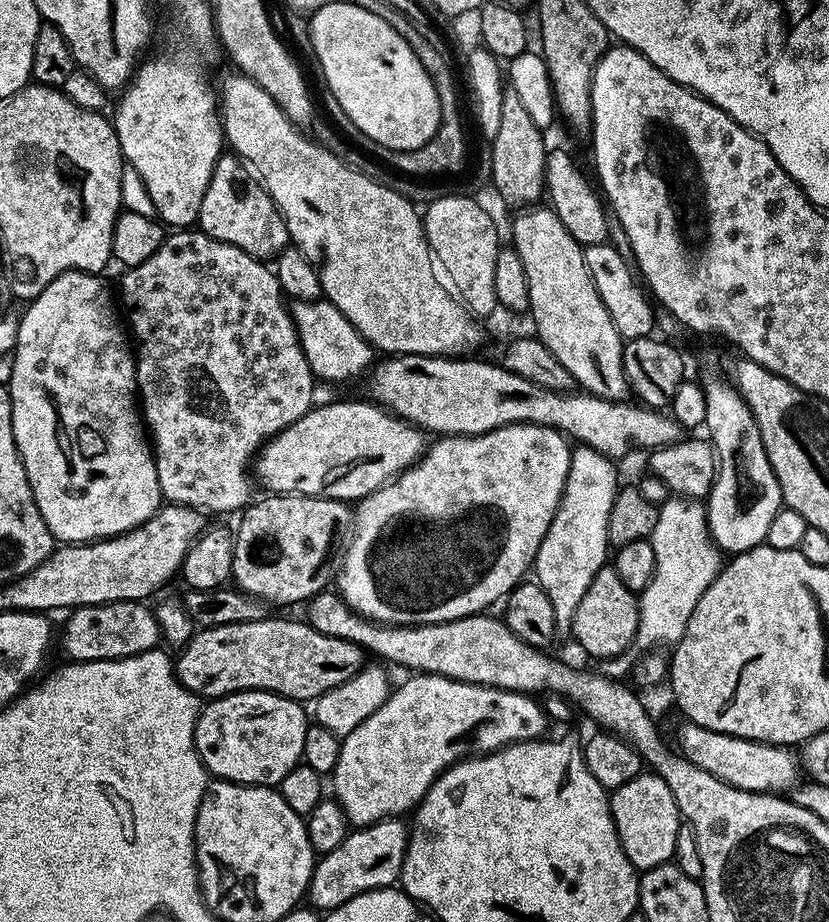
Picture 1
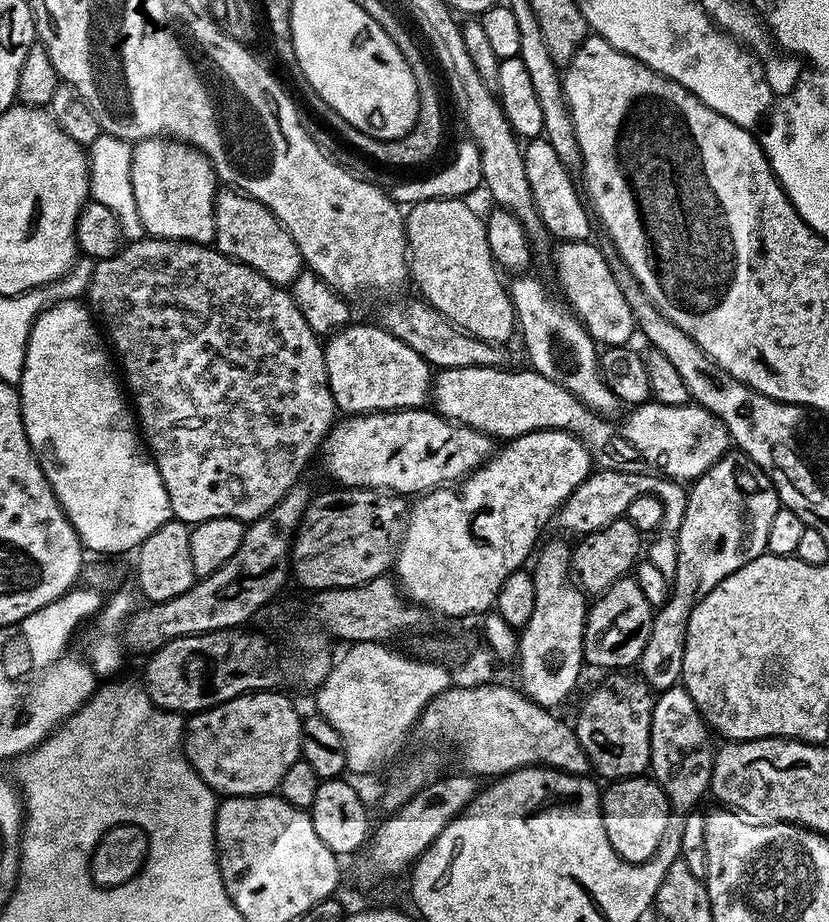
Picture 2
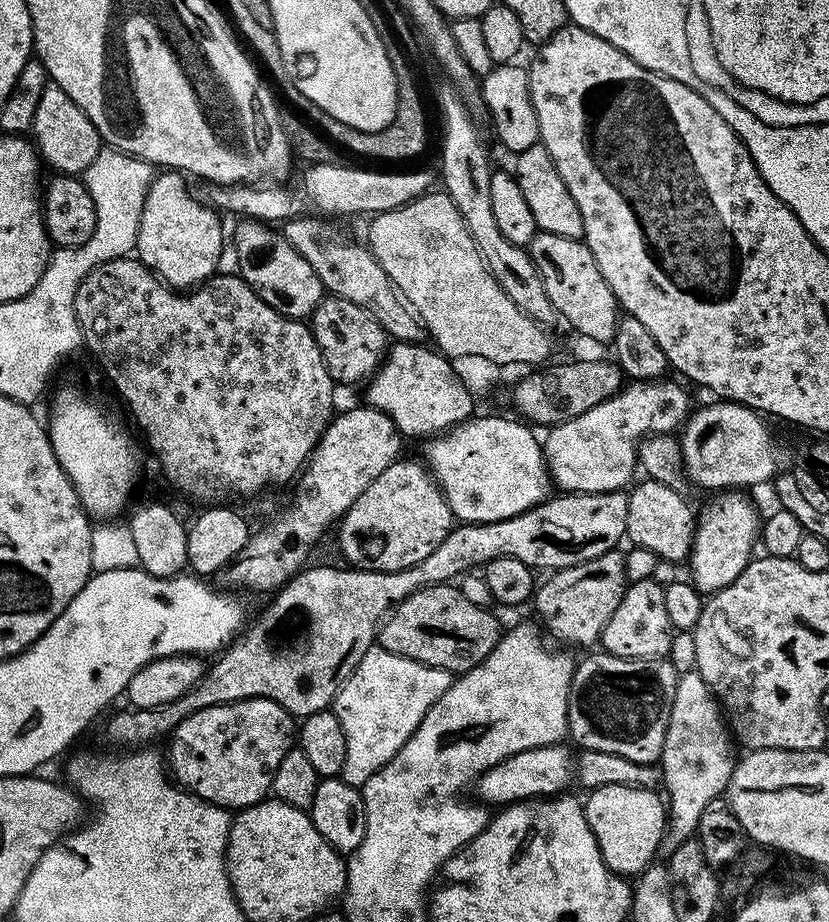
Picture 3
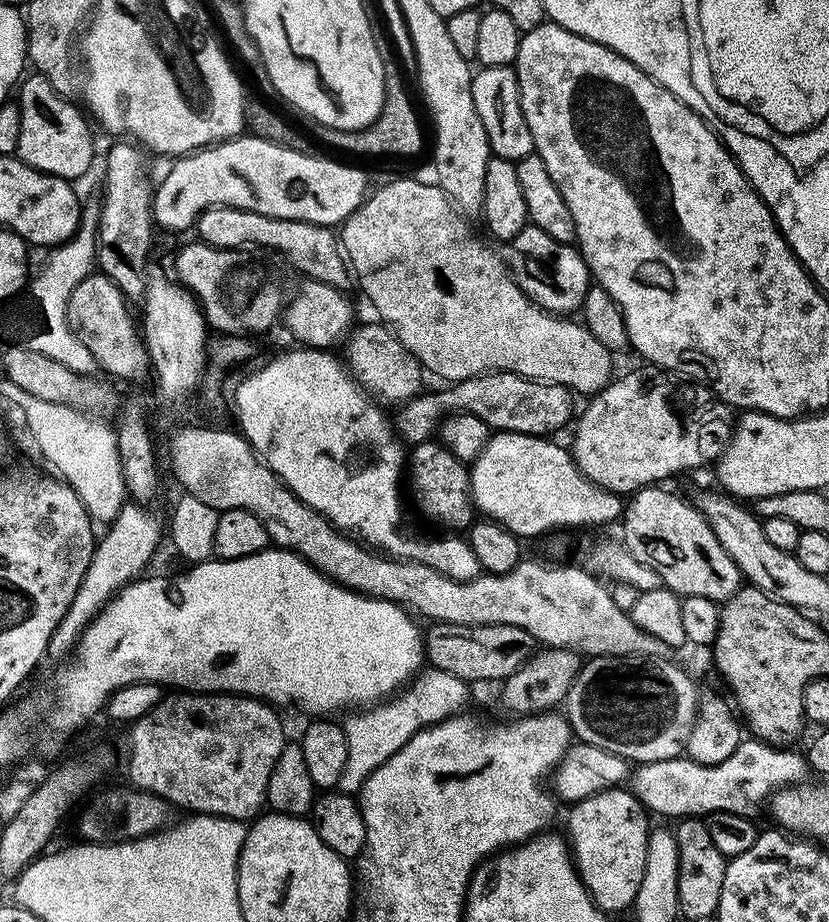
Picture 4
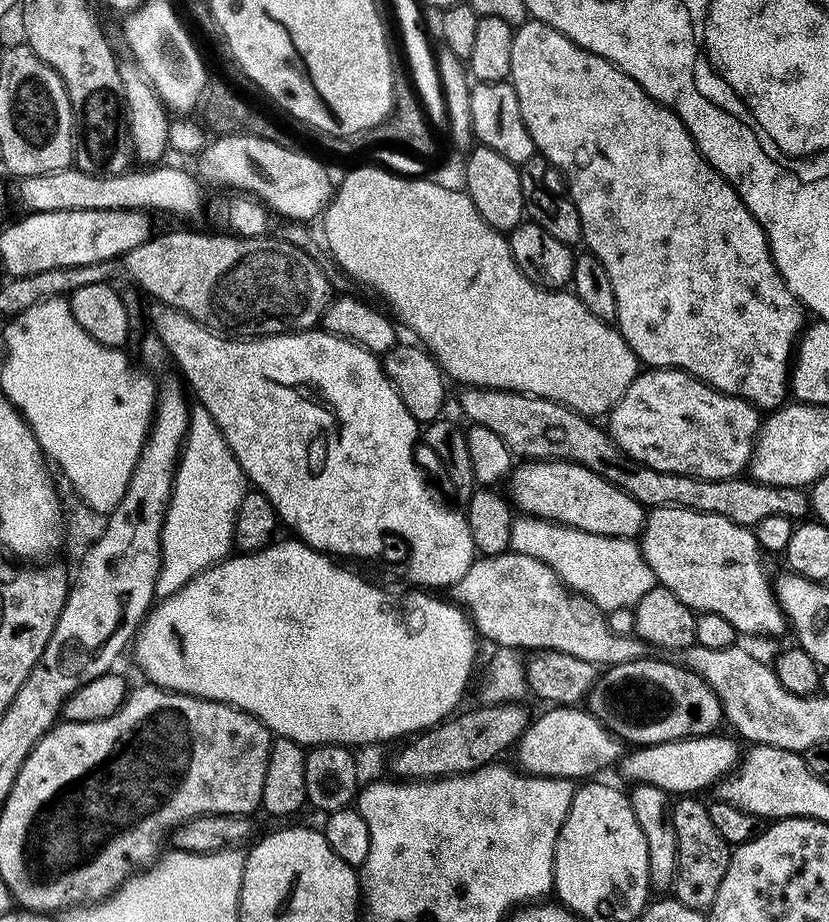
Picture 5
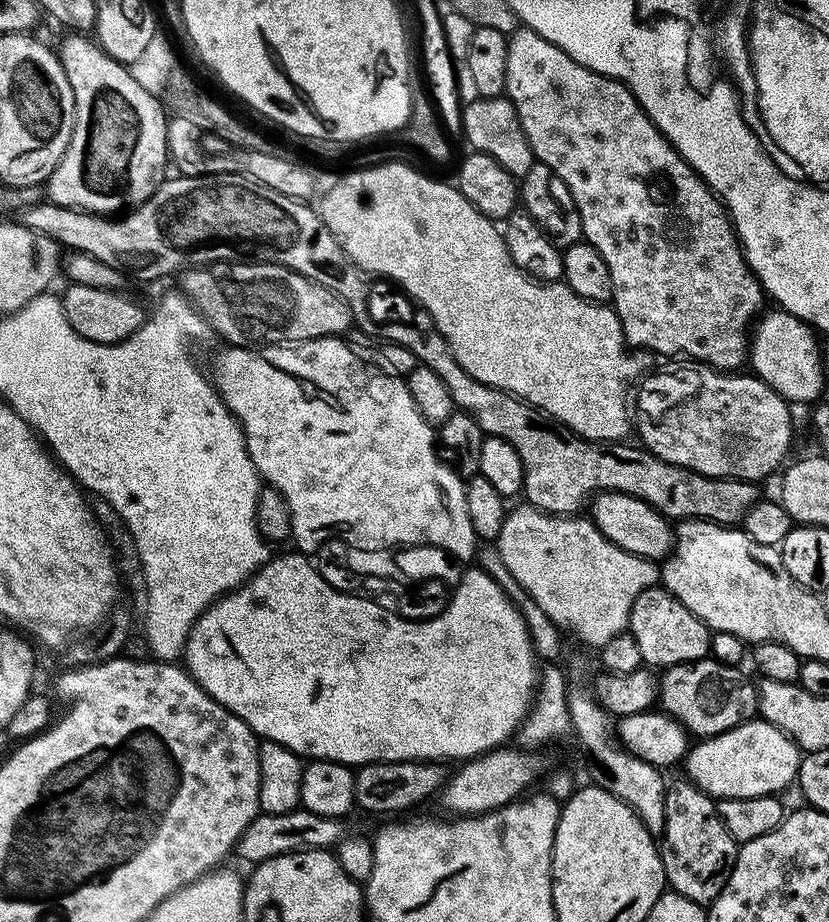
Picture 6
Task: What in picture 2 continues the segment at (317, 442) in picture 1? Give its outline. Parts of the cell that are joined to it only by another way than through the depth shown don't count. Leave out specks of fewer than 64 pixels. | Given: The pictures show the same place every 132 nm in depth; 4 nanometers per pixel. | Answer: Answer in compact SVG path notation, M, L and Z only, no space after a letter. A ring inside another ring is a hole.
M402 408L341 419L328 433L322 456L324 452L324 468L329 478L337 480L341 489L374 488L393 494L423 494L471 476L493 455L492 444L483 432L447 420L435 410Z

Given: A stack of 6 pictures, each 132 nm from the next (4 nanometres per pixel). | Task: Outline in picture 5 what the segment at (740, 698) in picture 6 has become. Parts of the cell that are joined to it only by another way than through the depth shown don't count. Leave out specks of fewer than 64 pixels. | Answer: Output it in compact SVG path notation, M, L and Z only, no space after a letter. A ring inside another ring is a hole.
M631 660L625 664L613 664L608 672L597 679L596 685L588 693L587 711L591 712L603 728L628 746L661 744L675 740L689 740L691 736L710 736L724 720L724 711L718 694L698 674L694 674L681 663L671 664L668 660Z

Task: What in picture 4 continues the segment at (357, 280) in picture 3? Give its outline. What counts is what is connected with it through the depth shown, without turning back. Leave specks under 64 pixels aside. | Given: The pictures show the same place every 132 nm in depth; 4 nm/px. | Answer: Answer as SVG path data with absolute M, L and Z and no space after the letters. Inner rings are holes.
M208 208L194 221L194 232L201 241L214 248L269 248L285 257L293 269L296 268L310 280L317 280L344 290L350 284L350 268L346 263L344 246L339 235L331 227L311 224L290 218L274 218L241 208Z

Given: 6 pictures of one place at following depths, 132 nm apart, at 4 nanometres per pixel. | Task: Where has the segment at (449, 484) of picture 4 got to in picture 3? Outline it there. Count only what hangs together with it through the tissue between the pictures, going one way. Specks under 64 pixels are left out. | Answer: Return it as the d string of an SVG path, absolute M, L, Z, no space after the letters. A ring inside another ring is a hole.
M401 458L394 461L377 480L372 480L358 498L344 511L340 524L340 552L349 565L371 572L401 572L412 568L422 558L430 558L438 546L449 536L454 527L454 517L446 502L443 490L433 478L427 464L419 459Z

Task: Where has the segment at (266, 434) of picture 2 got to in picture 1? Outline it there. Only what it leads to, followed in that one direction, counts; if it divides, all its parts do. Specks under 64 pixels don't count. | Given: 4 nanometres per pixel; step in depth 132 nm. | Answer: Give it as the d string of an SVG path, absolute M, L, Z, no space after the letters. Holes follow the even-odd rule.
M176 230L165 235L163 246L149 260L127 269L123 273L125 276L120 280L120 296L124 299L125 310L128 311L126 324L134 337L136 387L138 400L142 405L142 420L150 433L150 444L156 457L160 494L167 503L184 504L188 508L203 510L208 514L236 511L239 513L250 500L248 497L250 461L272 437L294 422L298 422L298 418L305 416L314 407L312 396L308 393L308 387L314 383L312 371L306 362L306 354L302 350L300 339L296 336L295 327L285 313L284 316L280 313L282 293L275 271L264 264L267 263L263 259L238 250L238 246L218 242L199 230Z

